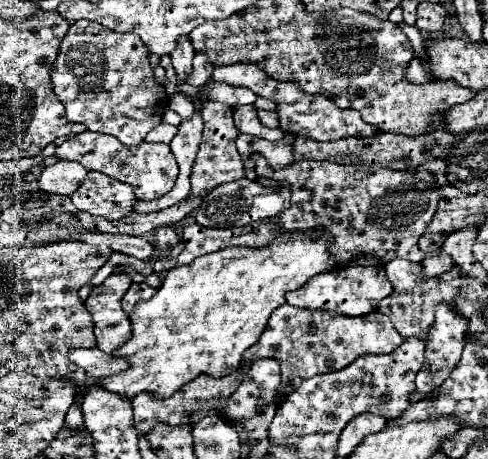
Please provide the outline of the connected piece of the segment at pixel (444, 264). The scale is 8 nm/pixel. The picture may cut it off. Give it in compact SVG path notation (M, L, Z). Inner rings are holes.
M443 249L435 251L435 253L427 253L423 259L423 277L439 277L453 267L455 267L453 257L449 253L445 253Z

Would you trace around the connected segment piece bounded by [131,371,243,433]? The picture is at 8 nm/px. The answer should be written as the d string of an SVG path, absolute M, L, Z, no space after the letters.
M235 371L233 375L227 375L225 379L213 379L209 375L199 375L191 383L187 383L185 387L177 389L167 399L155 397L153 393L147 393L147 391L137 393L131 401L133 413L135 413L135 427L139 433L147 433L159 421L169 423L169 425L181 425L181 423L193 425L193 423L197 423L197 419L203 419L205 415L223 415L225 399L235 391L235 387L241 383L241 379L243 379L241 371Z

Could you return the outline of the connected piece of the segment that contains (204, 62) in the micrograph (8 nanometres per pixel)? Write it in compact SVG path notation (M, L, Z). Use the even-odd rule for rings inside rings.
M195 55L189 83L195 87L201 87L211 79L211 73L213 73L213 65L209 63L209 59L205 59L205 55Z

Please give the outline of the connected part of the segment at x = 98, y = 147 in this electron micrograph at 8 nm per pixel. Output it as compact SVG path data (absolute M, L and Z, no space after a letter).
M83 131L83 133L75 135L73 139L63 141L57 147L55 155L59 159L77 161L89 171L91 169L101 171L113 179L129 183L135 189L137 199L143 199L143 201L153 201L153 199L159 199L161 195L169 193L175 183L175 177L179 175L179 167L177 167L177 161L173 159L169 145L141 143L137 147L125 147L119 139L113 139L111 135L103 135L103 133L93 133L93 131Z

